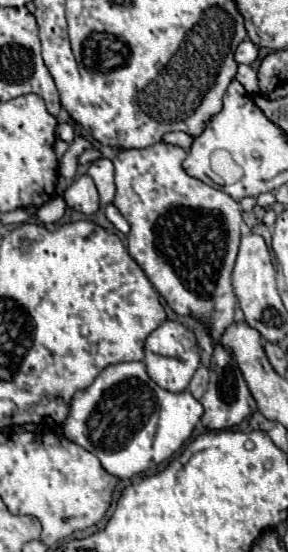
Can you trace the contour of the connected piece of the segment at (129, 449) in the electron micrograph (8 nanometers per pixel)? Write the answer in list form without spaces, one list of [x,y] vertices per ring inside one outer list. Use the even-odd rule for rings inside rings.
[[[125,361],[101,371],[101,375],[93,381],[91,387],[79,391],[73,397],[71,415],[63,423],[63,435],[73,443],[81,445],[83,449],[87,449],[89,453],[97,455],[105,471],[109,471],[119,479],[129,479],[173,457],[183,447],[183,443],[191,437],[195,425],[201,419],[201,411],[203,411],[201,403],[193,395],[189,395],[189,391],[173,393],[161,389],[147,375],[143,361]]]

